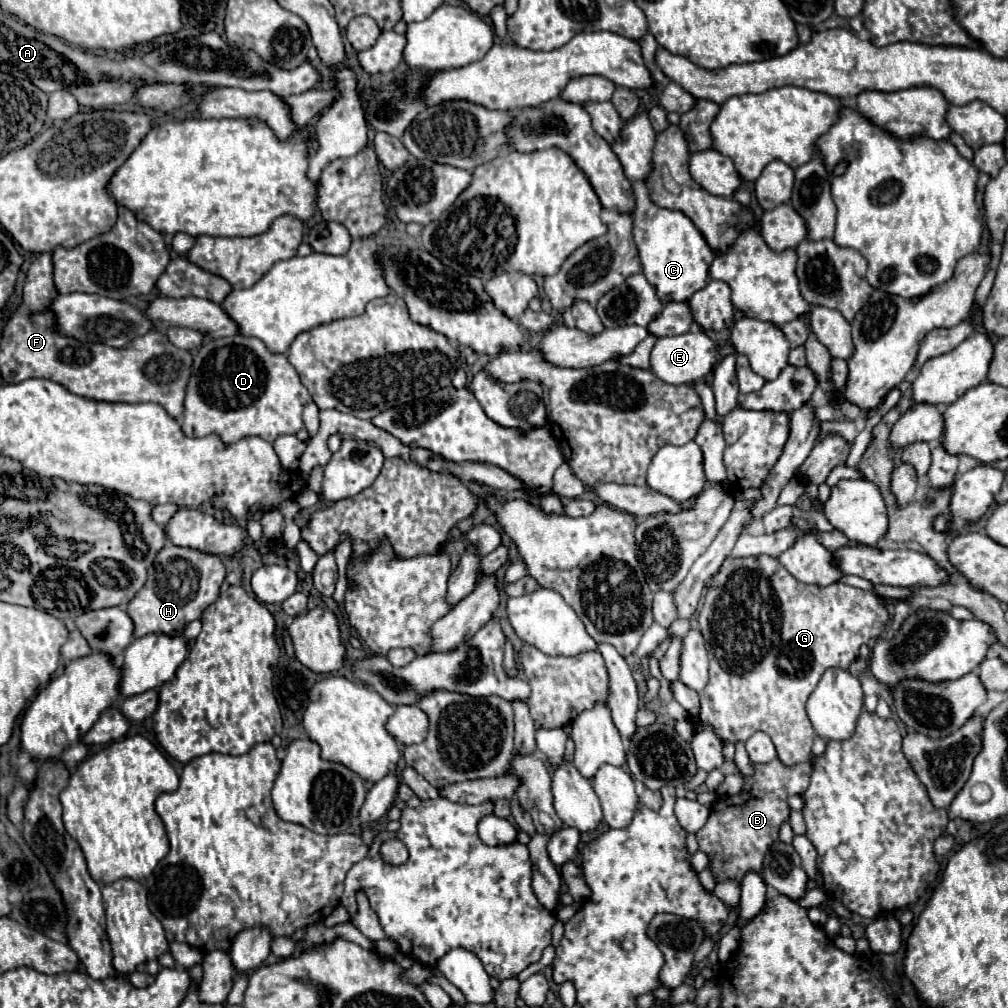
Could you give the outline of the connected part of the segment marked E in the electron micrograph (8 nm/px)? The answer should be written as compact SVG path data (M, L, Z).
M685 332L679 336L663 336L657 338L651 356L651 372L661 378L667 384L687 384L687 382L695 382L705 378L707 374L713 372L713 366L717 362L717 350L715 350L715 342L705 334L705 332Z

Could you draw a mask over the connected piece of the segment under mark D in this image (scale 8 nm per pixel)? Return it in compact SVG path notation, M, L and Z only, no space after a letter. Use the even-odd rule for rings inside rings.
M249 336L207 340L193 360L181 428L189 438L217 434L225 446L231 446L249 436L259 436L273 444L279 436L297 434L303 428L303 408L311 402L311 394L301 384L299 374L295 372L287 354L273 354L261 340Z

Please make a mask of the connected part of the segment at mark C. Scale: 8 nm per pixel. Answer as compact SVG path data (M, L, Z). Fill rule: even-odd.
M633 180L631 186L637 202L633 212L633 236L639 248L643 274L663 304L687 302L699 288L707 284L713 252L703 240L703 234L695 228L695 224L691 224L691 220L687 220L687 216L683 216L683 212L671 212L653 204L647 196L647 186L643 180Z

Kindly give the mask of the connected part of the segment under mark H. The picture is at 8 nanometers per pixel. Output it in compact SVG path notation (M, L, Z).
M167 542L155 564L149 568L147 584L127 606L127 612L135 622L135 636L179 634L191 620L197 620L203 610L217 600L223 580L225 566L219 556L195 552L193 548L181 548Z

